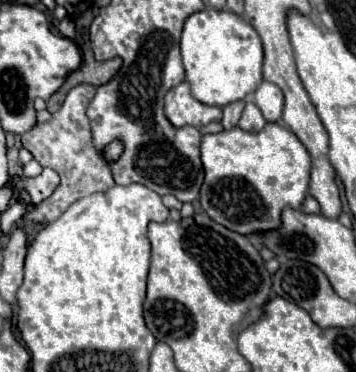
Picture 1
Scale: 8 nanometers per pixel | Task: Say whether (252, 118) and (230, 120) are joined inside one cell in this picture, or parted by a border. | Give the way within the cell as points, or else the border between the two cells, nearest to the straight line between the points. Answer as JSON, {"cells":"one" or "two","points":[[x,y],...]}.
{"cells":"two","points":[[237,127],[243,109],[247,104],[247,99]]}

